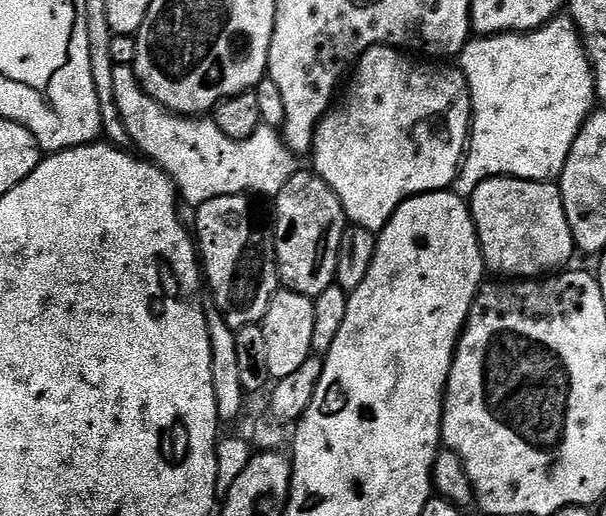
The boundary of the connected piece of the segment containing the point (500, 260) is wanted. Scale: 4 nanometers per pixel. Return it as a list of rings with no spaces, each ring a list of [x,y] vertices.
[[[494,176],[469,198],[471,217],[477,230],[479,245],[483,251],[483,262],[503,278],[543,278],[548,274],[558,273],[566,269],[571,255],[576,255],[575,239],[569,230],[569,218],[565,218],[563,195],[559,193],[559,185],[542,180],[517,180],[513,176]]]

